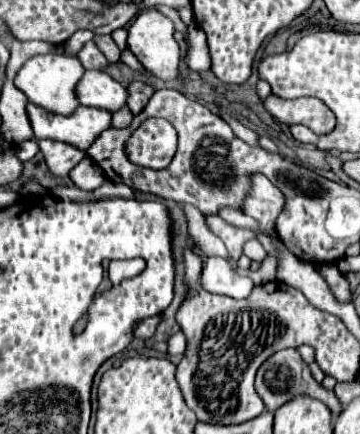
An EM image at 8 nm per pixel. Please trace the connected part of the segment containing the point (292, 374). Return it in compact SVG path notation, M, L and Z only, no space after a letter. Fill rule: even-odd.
M283 349L283 351L275 353L271 359L267 359L267 363L263 363L261 369L257 371L255 389L257 389L259 397L263 399L267 411L271 411L271 413L275 413L281 407L281 403L287 403L291 397L297 397L297 395L307 395L307 397L323 401L329 407L329 411L333 413L333 417L339 417L339 411L343 411L343 405L339 403L339 399L335 397L335 393L333 391L325 391L313 379L307 363L303 363L303 359L299 357L297 349Z

